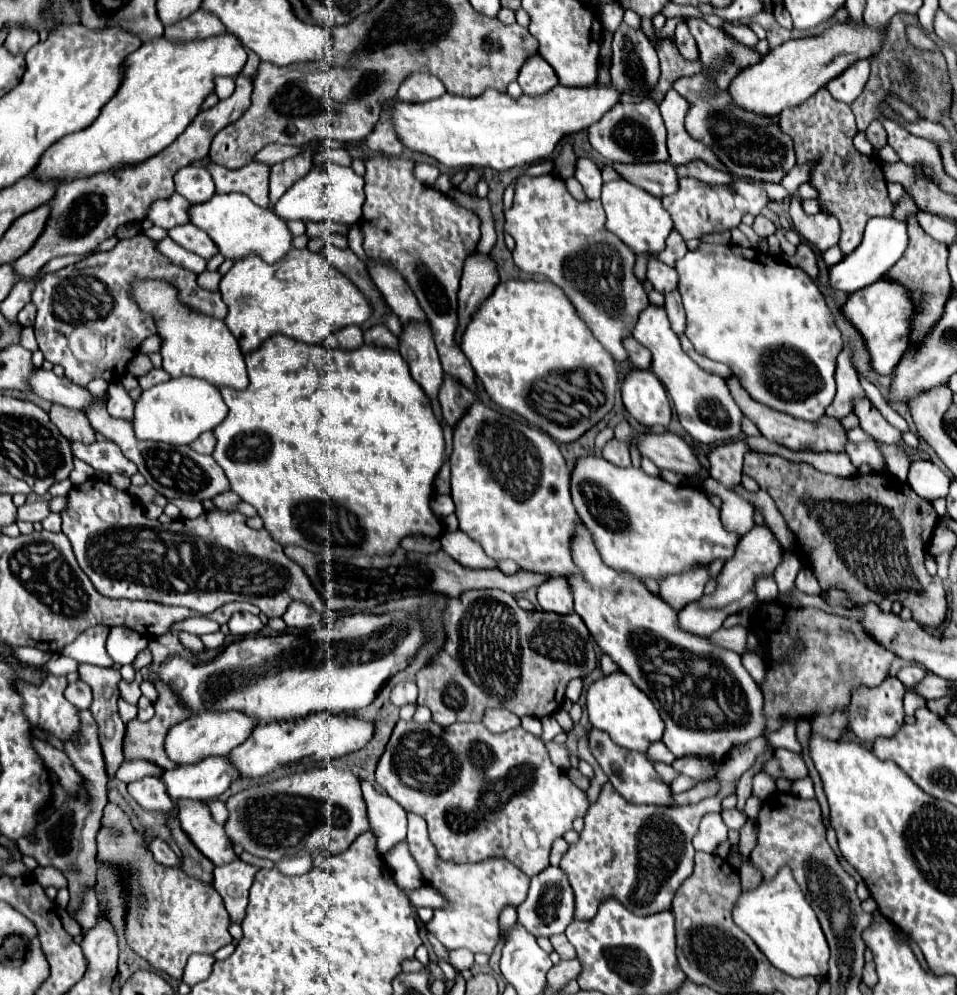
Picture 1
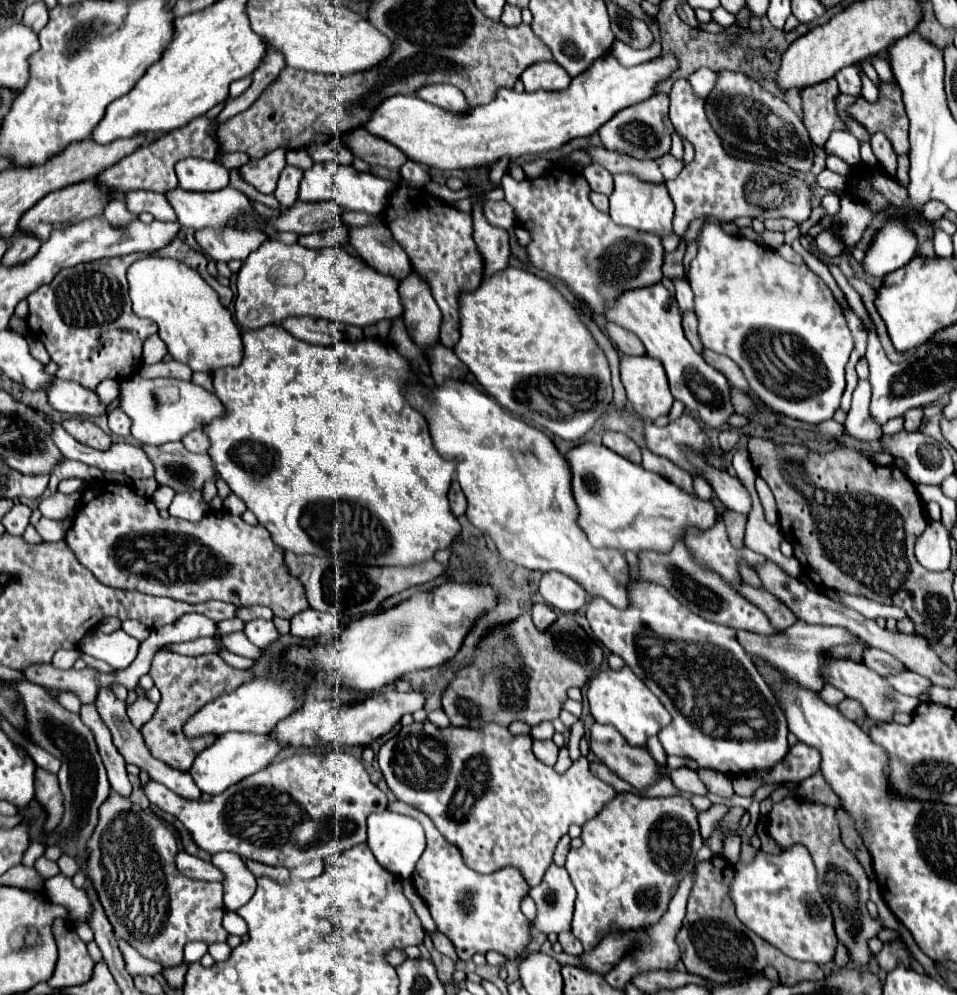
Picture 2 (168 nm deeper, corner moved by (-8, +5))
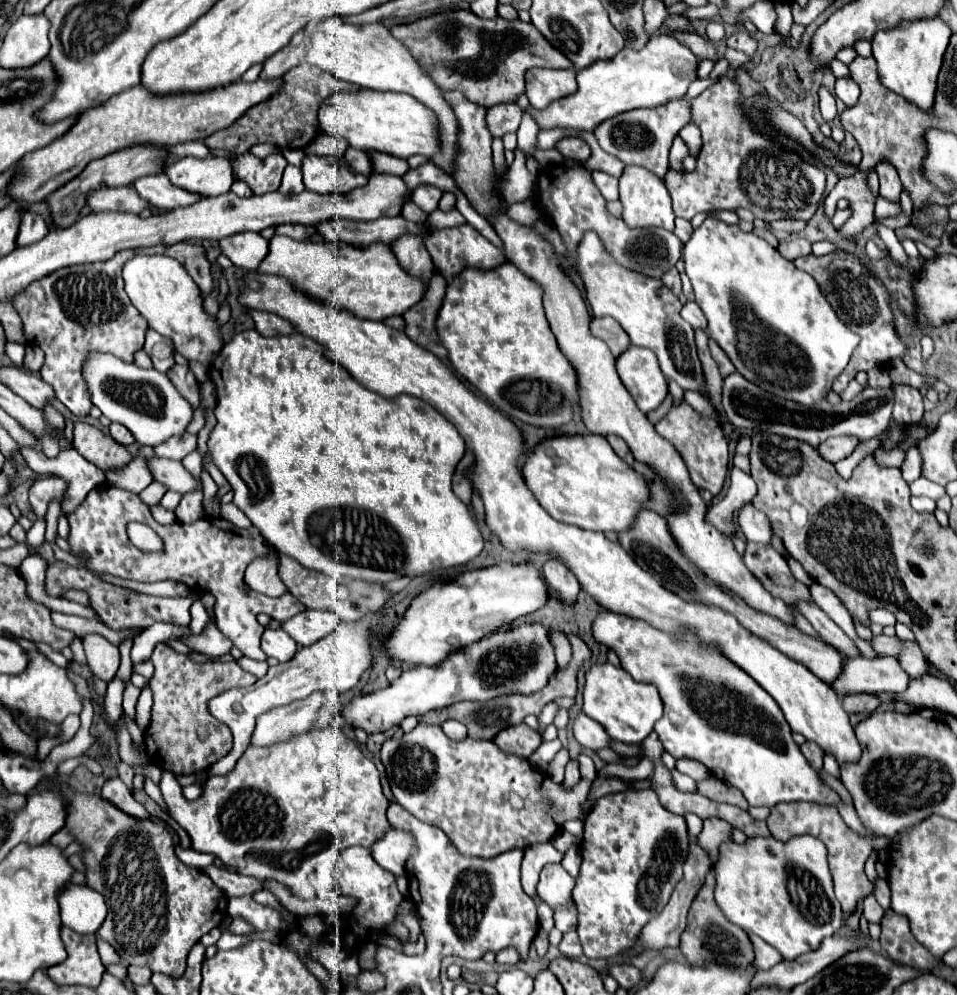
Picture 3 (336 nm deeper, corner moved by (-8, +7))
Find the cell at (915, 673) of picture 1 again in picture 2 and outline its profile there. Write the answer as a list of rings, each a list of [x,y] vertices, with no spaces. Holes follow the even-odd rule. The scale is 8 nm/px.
[[[873,647],[863,651],[861,663],[865,663],[869,669],[877,671],[883,677],[885,673],[899,673],[899,669],[903,669],[903,665],[899,665],[899,661],[895,661],[889,653],[883,653],[881,649],[873,649]]]

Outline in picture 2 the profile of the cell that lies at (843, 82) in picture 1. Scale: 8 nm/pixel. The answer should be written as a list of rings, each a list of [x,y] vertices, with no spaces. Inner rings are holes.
[[[843,67],[841,71],[837,71],[835,75],[837,83],[839,83],[839,91],[845,95],[853,95],[859,97],[861,95],[861,79],[859,79],[859,67]]]

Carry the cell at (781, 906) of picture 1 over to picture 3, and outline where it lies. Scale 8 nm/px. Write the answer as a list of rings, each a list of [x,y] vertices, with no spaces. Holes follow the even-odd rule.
[[[799,835],[787,843],[773,837],[753,837],[743,845],[725,843],[713,869],[717,877],[715,901],[725,917],[773,945],[783,959],[819,949],[819,943],[837,935],[843,925],[827,867],[827,849],[811,835]]]

